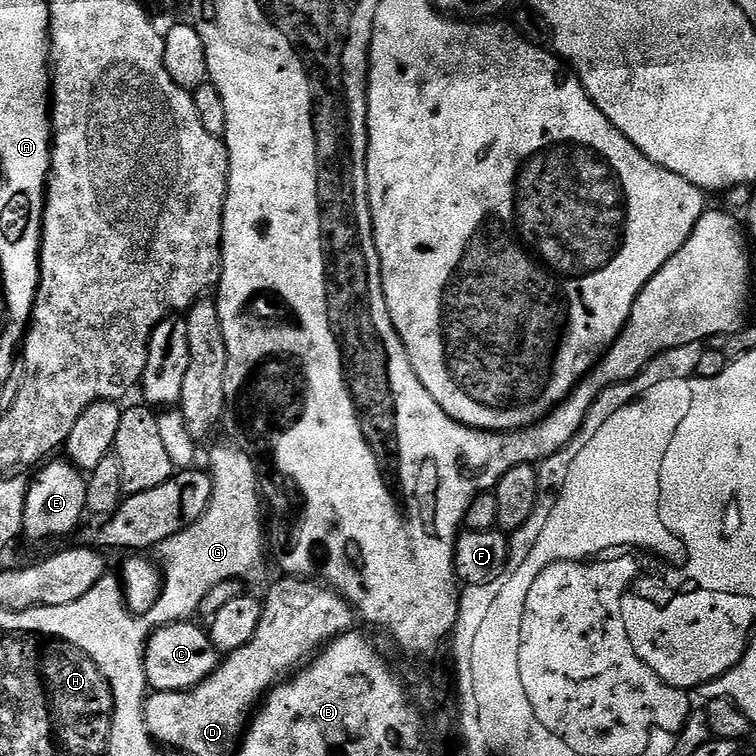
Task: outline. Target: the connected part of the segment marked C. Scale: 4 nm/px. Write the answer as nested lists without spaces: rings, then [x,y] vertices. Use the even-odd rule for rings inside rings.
[[[177,622],[157,628],[148,637],[148,644],[144,648],[144,673],[152,692],[185,692],[187,688],[193,688],[194,685],[202,683],[206,677],[211,676],[221,659],[221,653],[217,652],[203,627],[199,628],[196,622]]]

